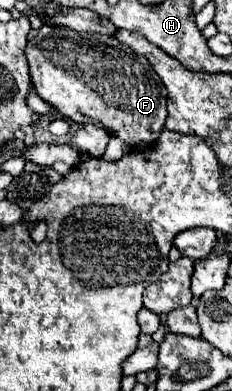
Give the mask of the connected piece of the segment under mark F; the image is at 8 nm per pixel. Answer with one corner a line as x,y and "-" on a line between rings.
43,24
39,30
29,30
27,46
23,52
29,62
29,74
35,92
65,118
77,124
103,126
111,134
119,134
119,138
129,146
137,146
141,142
151,144
159,136
159,130
163,128
167,118
167,88
151,68
147,58
135,54
117,38
101,34
83,34

